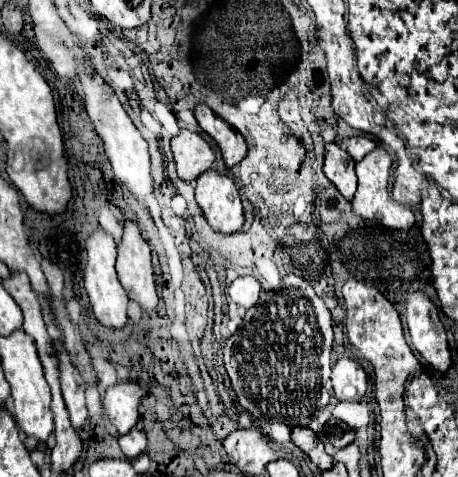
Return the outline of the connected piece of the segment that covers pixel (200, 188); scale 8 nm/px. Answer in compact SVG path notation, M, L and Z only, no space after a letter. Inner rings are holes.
M207 170L197 178L195 200L215 232L235 234L243 228L243 206L233 178Z

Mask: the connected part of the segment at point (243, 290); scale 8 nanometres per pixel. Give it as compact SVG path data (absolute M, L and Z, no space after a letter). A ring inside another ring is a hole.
M241 276L233 280L229 286L229 294L233 302L243 308L251 308L253 304L257 304L259 292L261 292L261 284L253 276Z

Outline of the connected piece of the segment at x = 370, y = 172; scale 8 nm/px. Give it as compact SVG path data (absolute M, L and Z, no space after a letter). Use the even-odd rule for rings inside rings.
M377 146L373 152L369 152L369 156L365 156L361 162L357 162L355 170L357 170L357 178L359 178L359 188L355 192L355 204L351 200L353 212L367 218L367 220L377 220L379 224L383 224L385 228L391 230L409 230L415 224L415 216L411 212L411 208L405 208L403 204L395 202L387 190L389 184L389 174L391 174L391 156Z

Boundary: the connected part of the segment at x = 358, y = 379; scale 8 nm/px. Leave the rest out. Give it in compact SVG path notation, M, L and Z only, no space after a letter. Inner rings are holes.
M339 358L331 366L331 384L339 400L361 400L367 390L367 374L357 360Z

